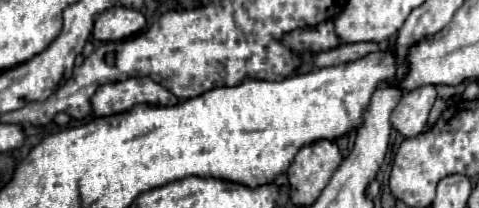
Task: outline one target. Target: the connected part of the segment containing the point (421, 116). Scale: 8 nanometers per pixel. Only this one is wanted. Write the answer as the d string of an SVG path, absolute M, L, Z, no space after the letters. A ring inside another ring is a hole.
M419 86L417 90L409 90L409 94L403 94L391 114L393 128L399 130L403 136L421 134L427 126L427 116L435 98L437 92L433 86Z

